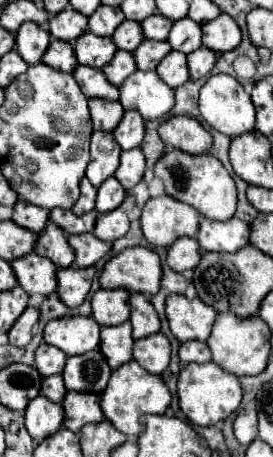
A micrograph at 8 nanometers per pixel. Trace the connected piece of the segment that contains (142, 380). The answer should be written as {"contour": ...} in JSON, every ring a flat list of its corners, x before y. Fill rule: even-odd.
{"contour":[[129,360,127,364,113,370,113,376,109,378,109,384,107,384,105,392,101,392,101,410,103,410,103,414,109,416,107,420,119,432,127,434,129,438,137,438,141,434,143,426,139,426,139,418,143,414,157,414,157,412,165,414,169,402,171,402,171,394,169,394,167,386,163,384,163,380,155,374,145,372,135,360],[151,410,157,410,157,412,151,412]]}

